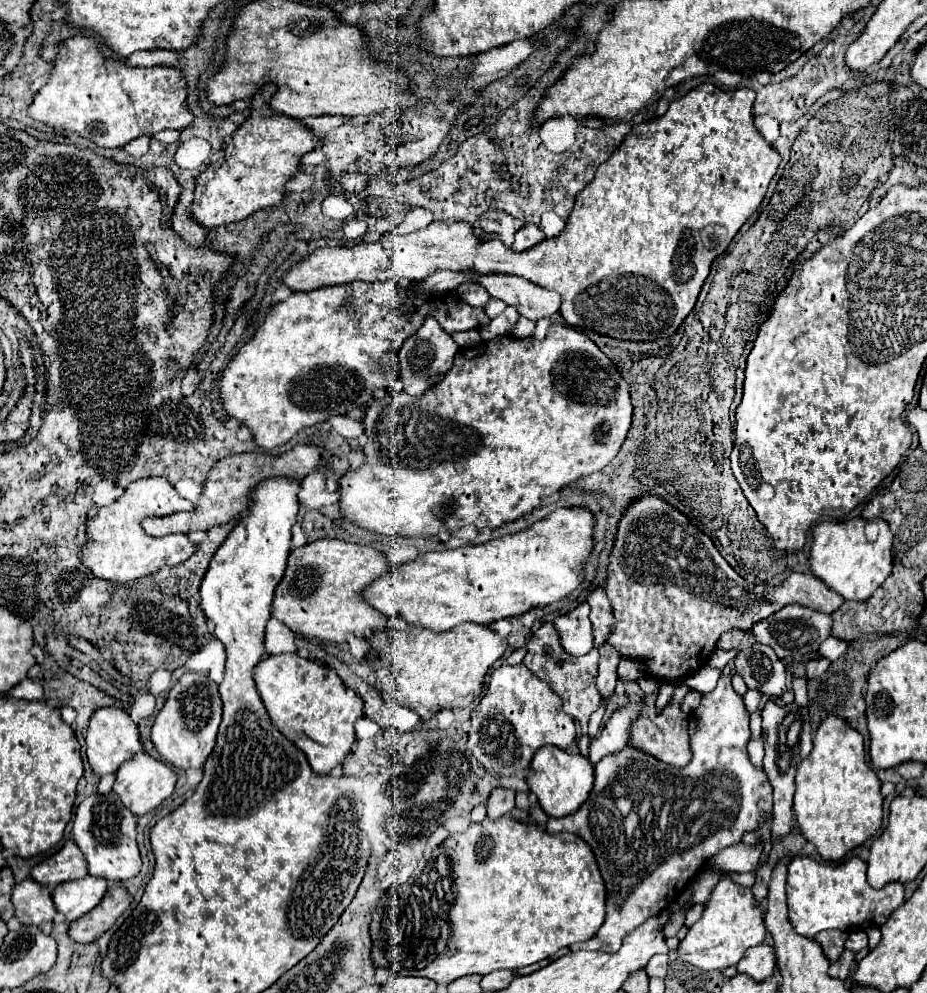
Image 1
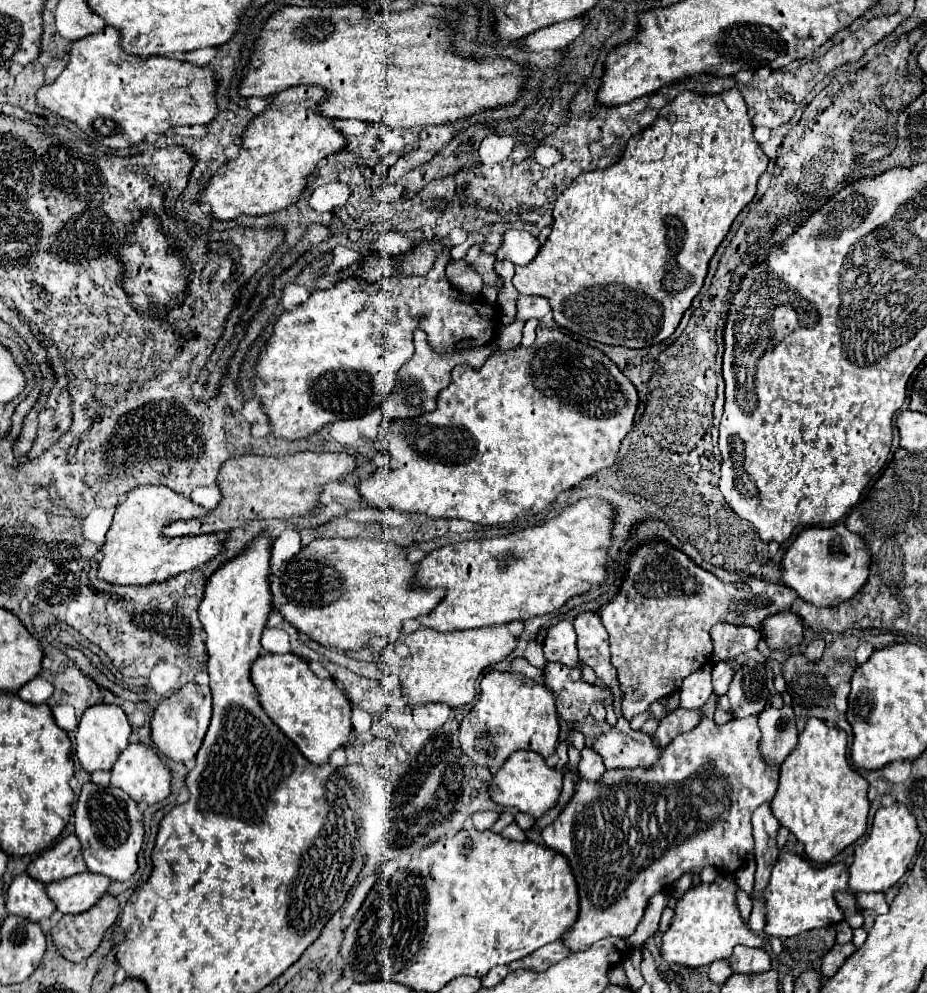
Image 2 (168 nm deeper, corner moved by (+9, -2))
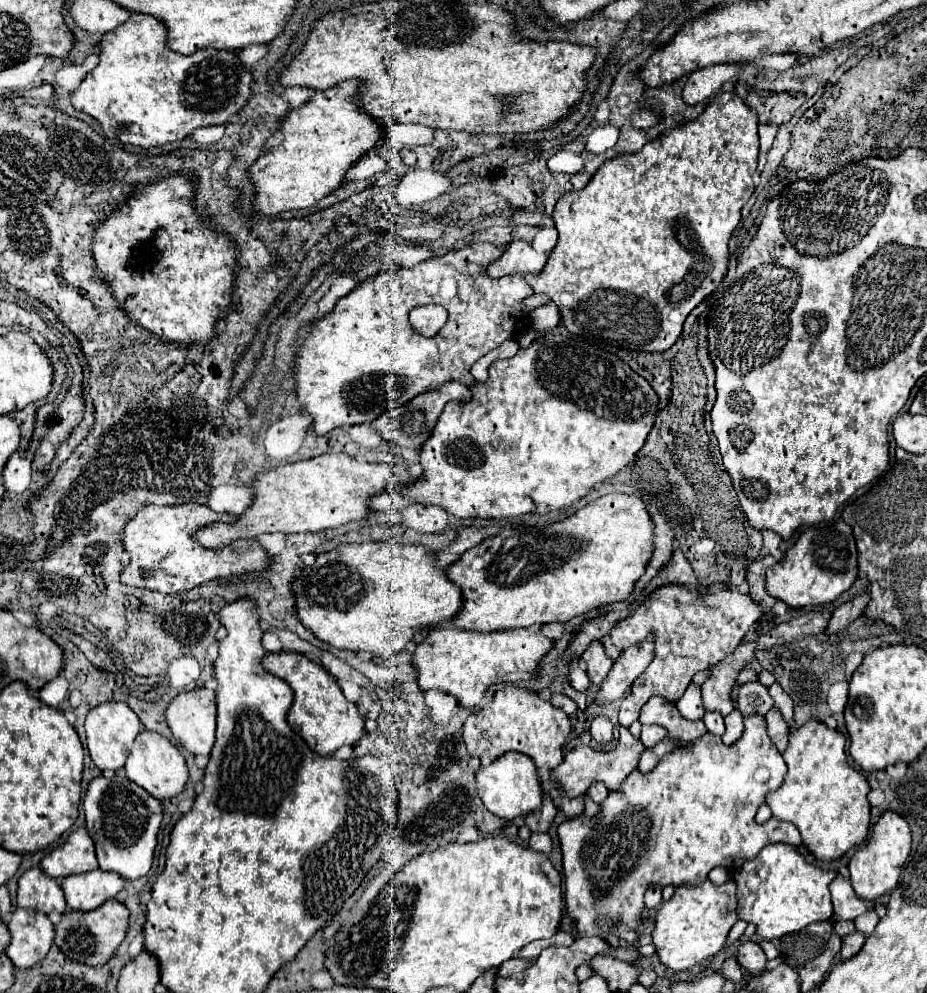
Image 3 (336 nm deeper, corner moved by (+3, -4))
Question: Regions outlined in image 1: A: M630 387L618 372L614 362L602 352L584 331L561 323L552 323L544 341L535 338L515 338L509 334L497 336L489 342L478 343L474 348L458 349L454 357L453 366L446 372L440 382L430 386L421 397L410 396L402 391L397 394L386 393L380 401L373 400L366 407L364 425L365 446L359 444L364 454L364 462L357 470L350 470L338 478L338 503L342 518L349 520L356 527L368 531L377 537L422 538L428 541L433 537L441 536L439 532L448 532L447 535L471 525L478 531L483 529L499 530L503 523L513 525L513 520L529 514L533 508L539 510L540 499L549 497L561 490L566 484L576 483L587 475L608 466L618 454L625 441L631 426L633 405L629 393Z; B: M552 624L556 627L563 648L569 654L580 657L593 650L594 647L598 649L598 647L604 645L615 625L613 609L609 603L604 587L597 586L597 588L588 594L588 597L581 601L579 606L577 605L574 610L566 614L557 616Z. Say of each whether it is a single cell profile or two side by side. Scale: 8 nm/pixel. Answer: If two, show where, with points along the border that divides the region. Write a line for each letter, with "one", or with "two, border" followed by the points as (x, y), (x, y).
A: one
B: two, border (583, 599), (589, 605), (588, 618), (592, 625), (594, 646)

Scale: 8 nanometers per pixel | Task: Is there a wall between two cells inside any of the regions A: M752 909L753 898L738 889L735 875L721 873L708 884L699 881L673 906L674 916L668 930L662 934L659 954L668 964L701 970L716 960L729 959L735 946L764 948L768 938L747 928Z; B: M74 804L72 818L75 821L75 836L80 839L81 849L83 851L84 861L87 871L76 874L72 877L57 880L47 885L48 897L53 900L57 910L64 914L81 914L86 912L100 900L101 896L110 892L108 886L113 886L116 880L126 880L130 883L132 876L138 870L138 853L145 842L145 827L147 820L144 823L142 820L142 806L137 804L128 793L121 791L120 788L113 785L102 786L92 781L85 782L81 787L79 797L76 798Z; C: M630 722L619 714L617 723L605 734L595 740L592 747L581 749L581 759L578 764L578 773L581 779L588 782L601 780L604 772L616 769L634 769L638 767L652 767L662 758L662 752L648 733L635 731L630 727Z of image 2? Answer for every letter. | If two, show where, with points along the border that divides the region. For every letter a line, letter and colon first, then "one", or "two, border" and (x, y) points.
A: two, border (738, 889), (735, 894), (736, 907), (739, 911), (740, 919), (746, 925)
B: two, border (87, 871), (103, 874), (113, 882)
C: two, border (590, 748), (600, 757), (606, 771)

